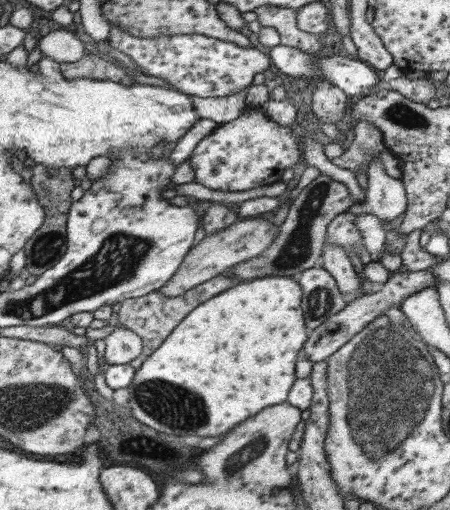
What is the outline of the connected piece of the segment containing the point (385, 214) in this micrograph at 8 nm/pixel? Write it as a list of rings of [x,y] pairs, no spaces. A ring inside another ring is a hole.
[[[379,152],[368,162],[365,201],[353,204],[347,210],[352,214],[374,214],[381,221],[397,218],[406,209],[406,194],[400,179],[389,177],[378,159]]]

